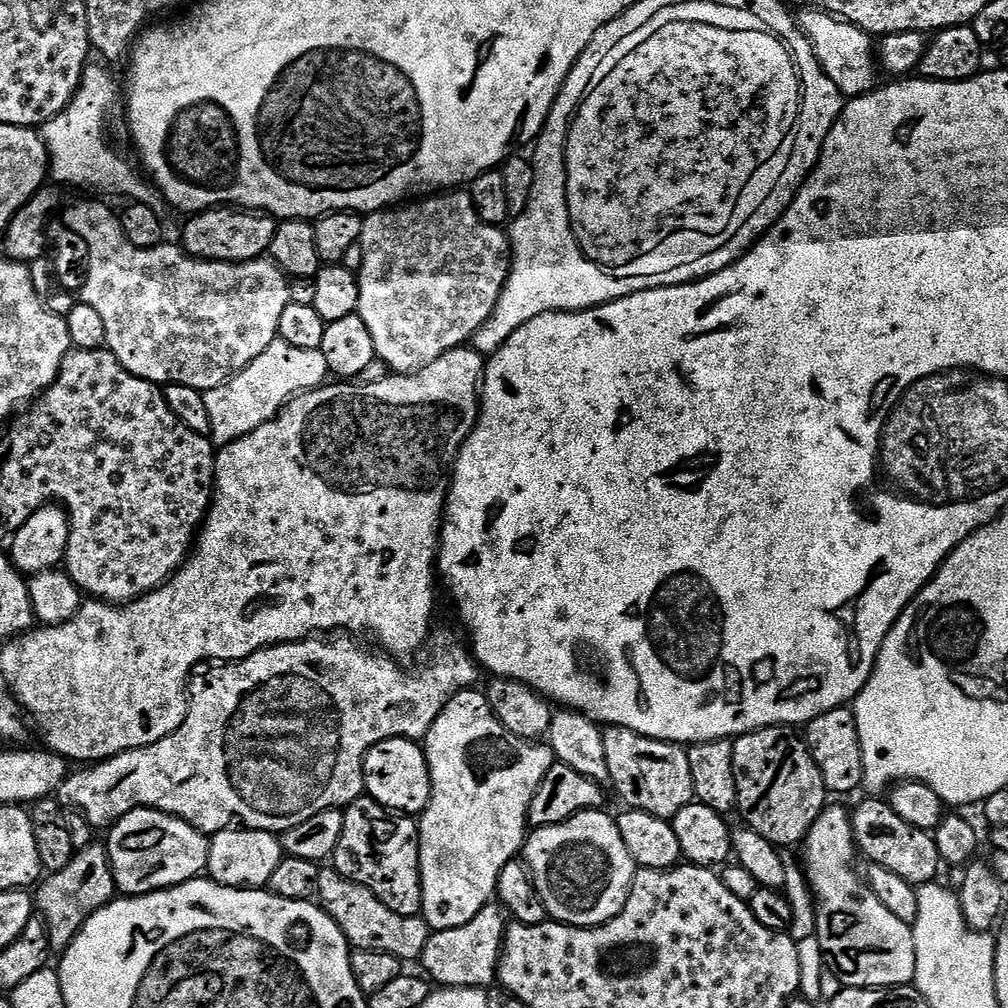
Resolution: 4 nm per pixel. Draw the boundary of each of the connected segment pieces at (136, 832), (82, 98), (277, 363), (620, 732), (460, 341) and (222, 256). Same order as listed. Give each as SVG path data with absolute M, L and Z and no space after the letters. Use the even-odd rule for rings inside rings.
M155 808L134 809L112 825L107 836L116 891L124 898L145 896L195 880L208 867L209 837L185 820L157 812Z
M89 62L84 65L80 85L66 110L42 126L51 179L56 179L57 185L66 184L70 188L93 188L96 192L129 196L129 201L159 209L162 204L160 193L141 175L133 161L132 165L118 149L108 145L108 115L116 108L116 86L103 68L105 65L100 64Z
M277 338L254 358L254 362L250 362L250 366L235 372L222 386L203 393L204 412L208 415L207 431L217 445L229 444L253 432L262 422L273 420L293 396L320 387L329 376L326 358L320 349L298 350L298 346L290 346L290 342Z
M604 728L606 766L610 766L610 784L625 800L628 808L640 808L663 820L671 820L680 808L693 803L694 782L690 778L690 758L681 745L655 740L625 728Z
M448 190L443 194L432 194L427 198L405 203L403 206L392 206L387 210L365 215L360 244L364 257L358 273L360 289L356 312L362 318L362 322L366 322L366 330L370 330L370 338L374 340L374 350L378 359L396 374L422 370L430 366L430 362L442 358L442 354L467 345L472 335L488 320L500 297L500 291L504 289L504 283L508 280L508 272L512 269L512 245L509 233L503 227L482 222L482 218L478 218L478 210L474 210L471 195L464 190Z
M235 206L208 208L187 217L180 232L179 243L189 256L197 260L225 260L241 264L261 259L267 253L270 242L274 242L277 221L267 214L257 214Z

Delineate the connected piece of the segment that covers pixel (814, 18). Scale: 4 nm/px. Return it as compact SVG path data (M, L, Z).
M807 6L801 8L801 12L795 13L796 23L810 42L826 78L830 78L830 82L838 86L841 96L845 98L867 96L877 87L878 52L874 47L873 37L863 32L857 24L841 20L830 12L821 12L818 8Z

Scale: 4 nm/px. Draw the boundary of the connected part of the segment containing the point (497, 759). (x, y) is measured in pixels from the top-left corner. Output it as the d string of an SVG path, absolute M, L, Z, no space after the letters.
M465 690L454 698L450 698L450 702L444 707L442 714L438 714L434 726L430 726L427 736L422 741L424 756L428 759L432 793L430 794L430 802L418 820L420 829L420 885L422 886L422 915L433 932L454 930L454 926L466 926L466 922L470 922L470 918L474 918L474 914L478 914L478 910L493 903L498 886L498 874L502 874L504 867L521 855L524 841L530 831L528 822L530 802L534 798L538 786L542 786L542 778L546 778L550 766L557 763L556 755L552 753L552 749L548 747L547 743L523 740L510 734L510 730L506 730L506 726L502 726L502 722L498 722L498 718L494 718L488 705L487 695L483 691L476 691Z

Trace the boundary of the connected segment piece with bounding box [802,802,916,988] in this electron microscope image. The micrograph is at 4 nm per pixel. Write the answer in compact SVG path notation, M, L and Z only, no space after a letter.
M835 802L810 826L805 838L804 868L816 895L814 935L824 953L824 967L846 988L899 988L916 979L916 951L912 925L894 918L852 867L858 861L849 809Z

